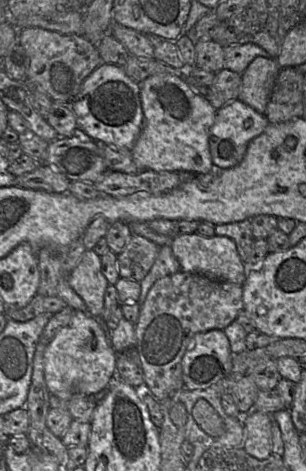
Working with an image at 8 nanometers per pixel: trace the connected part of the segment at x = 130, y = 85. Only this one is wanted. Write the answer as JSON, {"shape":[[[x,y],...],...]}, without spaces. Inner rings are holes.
{"shape":[[[101,63],[83,81],[69,105],[75,114],[78,133],[82,136],[114,148],[132,150],[143,125],[140,87],[121,66]]]}

